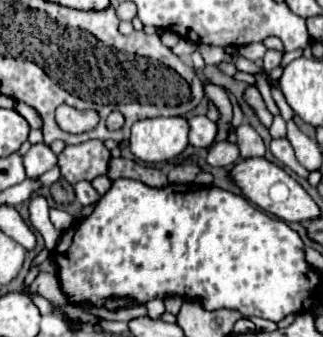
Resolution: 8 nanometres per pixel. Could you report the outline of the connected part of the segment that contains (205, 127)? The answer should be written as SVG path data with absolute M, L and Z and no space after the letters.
M196 115L196 117L190 117L188 123L190 123L188 143L192 147L204 149L214 143L214 137L216 137L216 123L214 121L210 121L206 115Z

